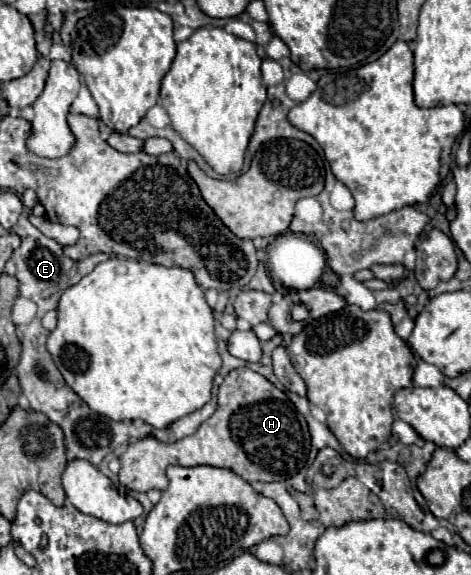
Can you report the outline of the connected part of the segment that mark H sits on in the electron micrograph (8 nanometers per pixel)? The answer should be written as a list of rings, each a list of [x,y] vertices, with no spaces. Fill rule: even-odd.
[[[236,368],[220,384],[216,412],[206,422],[202,422],[202,426],[194,434],[190,434],[174,444],[158,442],[152,436],[132,442],[126,448],[126,452],[120,456],[120,464],[122,464],[120,484],[126,486],[128,490],[136,490],[136,492],[148,492],[152,488],[164,490],[166,488],[166,468],[170,464],[178,464],[178,466],[208,464],[208,466],[216,466],[216,468],[228,468],[234,474],[238,474],[240,478],[244,478],[246,482],[254,482],[254,480],[276,482],[276,480],[286,480],[286,478],[298,474],[308,460],[308,452],[310,452],[310,434],[308,434],[306,420],[294,408],[294,404],[284,394],[284,390],[276,388],[262,374],[258,374],[250,368]]]

